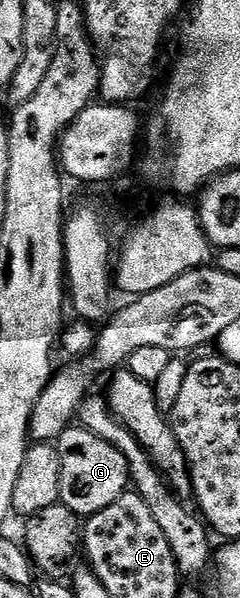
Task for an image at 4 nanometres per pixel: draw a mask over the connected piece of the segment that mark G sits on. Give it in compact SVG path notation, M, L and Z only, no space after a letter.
M71 426L56 441L62 467L61 503L68 505L77 516L89 518L104 506L112 506L131 487L130 467L124 454L114 444L81 426Z

